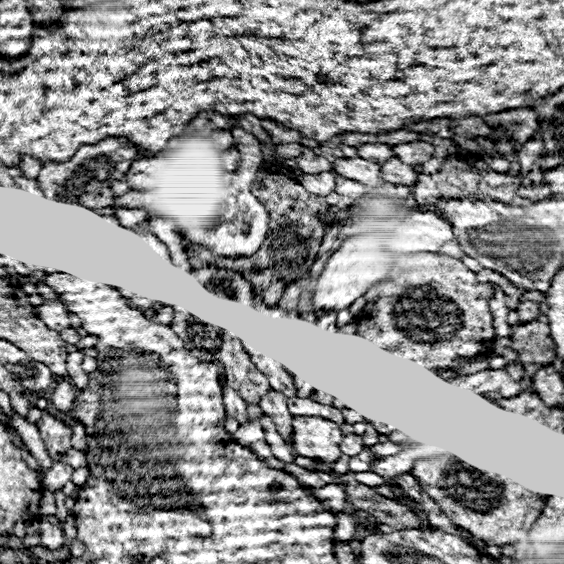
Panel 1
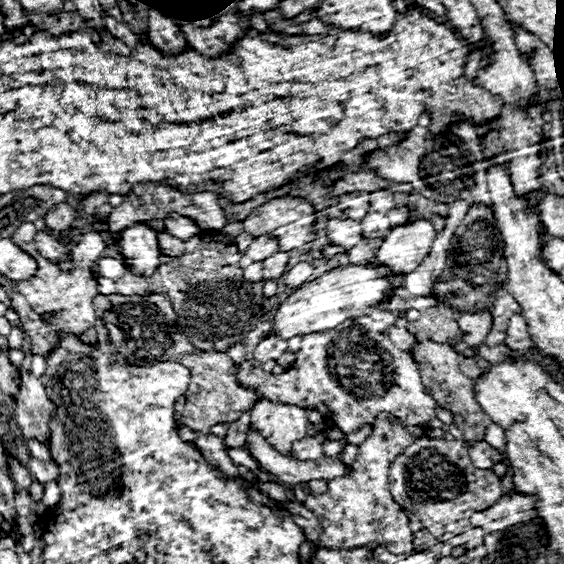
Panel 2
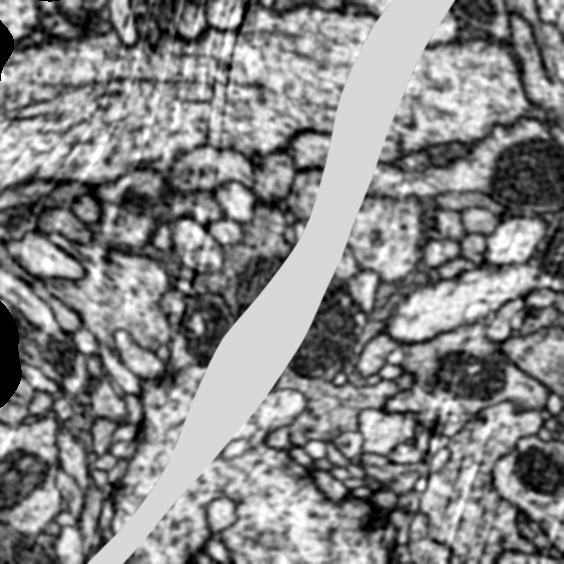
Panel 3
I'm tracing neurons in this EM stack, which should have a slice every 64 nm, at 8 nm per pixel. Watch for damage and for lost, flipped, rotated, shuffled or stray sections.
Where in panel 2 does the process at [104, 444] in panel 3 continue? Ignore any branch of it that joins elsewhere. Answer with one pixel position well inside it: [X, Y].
[33, 412]

